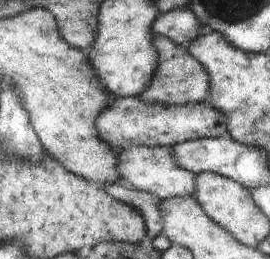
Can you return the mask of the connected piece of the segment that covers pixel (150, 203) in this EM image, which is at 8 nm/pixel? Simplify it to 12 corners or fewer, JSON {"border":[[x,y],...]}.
{"border":[[132,185],[102,186],[135,208],[148,224],[148,238],[161,234],[163,213],[157,195]]}

